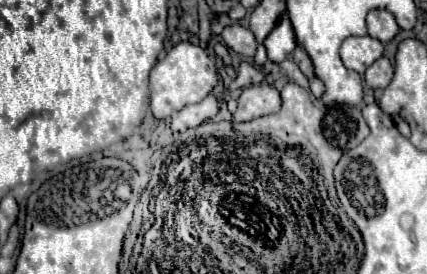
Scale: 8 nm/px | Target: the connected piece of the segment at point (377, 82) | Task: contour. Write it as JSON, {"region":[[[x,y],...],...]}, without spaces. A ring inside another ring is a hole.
{"region":[[[381,57],[377,59],[367,71],[365,71],[365,83],[371,87],[371,89],[385,89],[389,85],[393,77],[393,65],[387,57]]]}

